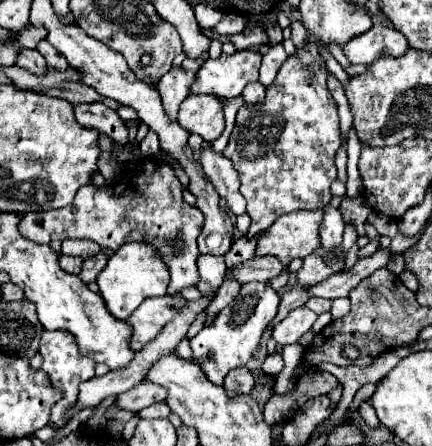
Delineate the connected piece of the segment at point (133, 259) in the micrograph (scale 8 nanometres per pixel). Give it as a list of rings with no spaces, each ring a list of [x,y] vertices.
[[[126,243],[124,247],[120,247],[108,259],[106,267],[98,273],[98,279],[96,279],[96,283],[100,287],[100,295],[102,295],[108,311],[116,319],[128,319],[130,313],[148,297],[166,295],[168,281],[170,281],[170,275],[168,275],[164,261],[160,261],[156,251],[146,243]]]

